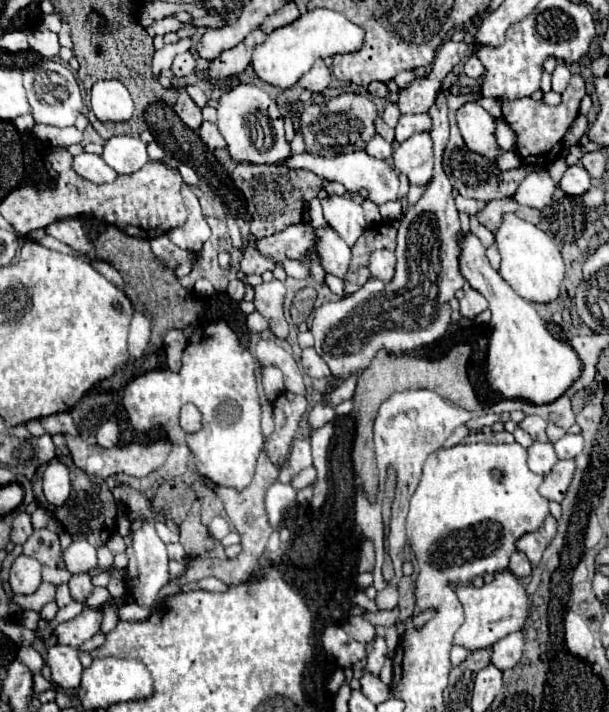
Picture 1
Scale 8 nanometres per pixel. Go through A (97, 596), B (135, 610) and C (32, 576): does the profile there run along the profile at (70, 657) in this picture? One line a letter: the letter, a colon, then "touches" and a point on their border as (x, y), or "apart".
A: apart
B: apart
C: apart

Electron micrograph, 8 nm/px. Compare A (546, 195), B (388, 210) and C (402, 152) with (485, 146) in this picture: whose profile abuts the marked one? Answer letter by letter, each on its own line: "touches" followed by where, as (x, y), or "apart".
A: apart
B: apart
C: apart

